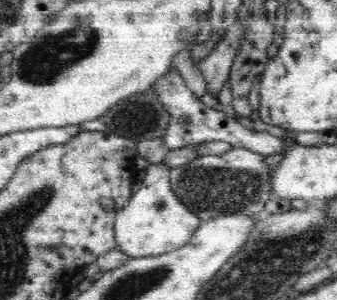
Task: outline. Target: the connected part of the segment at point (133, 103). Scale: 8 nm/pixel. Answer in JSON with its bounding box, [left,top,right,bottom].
[98,88,170,143]

